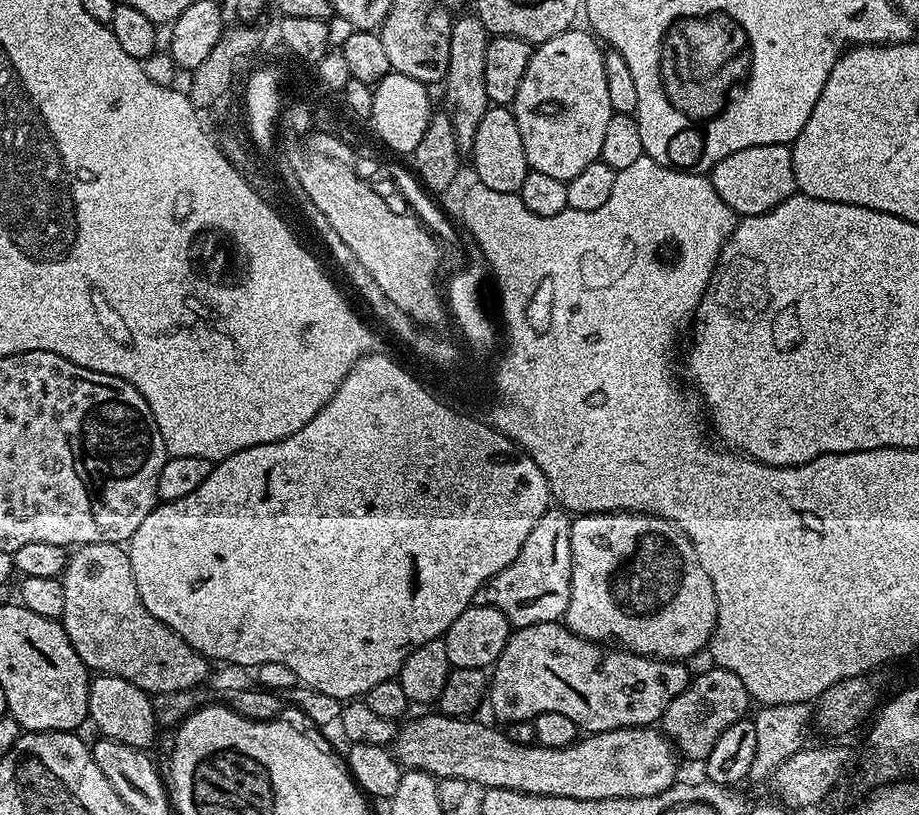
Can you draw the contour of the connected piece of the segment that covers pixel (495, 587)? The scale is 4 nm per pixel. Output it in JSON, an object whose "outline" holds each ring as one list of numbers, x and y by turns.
{"outline":[[559,506,549,507,534,530,530,530,518,558,506,566,494,578,490,578,476,592,475,606,490,606,506,614,509,625,525,628,535,624,554,624,563,617,570,602,572,585,572,555,570,554,570,530,572,520,569,513]]}

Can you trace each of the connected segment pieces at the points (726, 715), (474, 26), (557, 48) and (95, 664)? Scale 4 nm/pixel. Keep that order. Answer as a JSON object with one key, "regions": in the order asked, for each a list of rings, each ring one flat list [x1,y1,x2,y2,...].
{"regions":[[[709,667,709,672,701,676,693,675,688,688,666,706,658,724,665,736,672,741,673,748,681,757,703,762,708,759,710,750,714,750,714,742,726,730,726,726,734,726,734,722,745,719,749,715,750,697,746,686,742,686,742,678,725,668]],[[457,15,453,19,450,30,450,66,442,81,442,89,444,88,442,108,454,126,454,138,461,153,464,154,471,153,478,122,482,122,482,114,486,114,490,107,486,94,486,46,489,39,490,33,484,28,479,16]],[[573,26,567,32,535,45,526,66,526,74,522,74,518,94,510,105,518,122,518,134,522,134,522,146,526,150,529,169,538,174,550,174,550,178,565,182,573,180,575,176,582,174,582,170,586,170,586,166,600,159,606,125,613,114,610,93,606,87,604,52,591,31,579,32,578,29,579,27]],[[79,545,69,555,64,575,59,577,59,581,66,598,66,610,62,617,66,638,70,638,70,646,74,646,78,658,82,658,82,662,93,673,117,676,149,694,198,688,209,679,208,657,195,652,180,635,170,630,170,626,166,626,158,618,154,618,150,610,146,610,134,582,134,570,130,570,130,558,121,545]]]}

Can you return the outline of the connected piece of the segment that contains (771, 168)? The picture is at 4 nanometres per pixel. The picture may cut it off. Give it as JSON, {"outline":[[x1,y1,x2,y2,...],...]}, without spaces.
{"outline":[[787,144,750,146,746,150,738,150,712,167,710,179,714,190,718,190,718,198,722,198,722,202,726,202,726,206,730,206,730,210,740,218,766,214,798,192,792,149]]}

